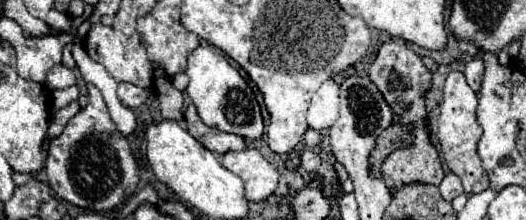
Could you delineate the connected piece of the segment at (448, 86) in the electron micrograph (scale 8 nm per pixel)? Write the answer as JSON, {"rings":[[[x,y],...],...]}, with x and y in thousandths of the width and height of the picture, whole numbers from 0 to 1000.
{"rings":[[[857,327],[842,400],[842,473],[838,473],[831,618],[838,645],[838,691],[850,736],[850,764],[876,809],[884,882],[907,882],[930,855],[930,800],[914,764],[914,727],[907,709],[907,645],[914,627],[914,573],[903,545],[903,500],[907,500],[907,427],[888,391],[880,327]]]}

